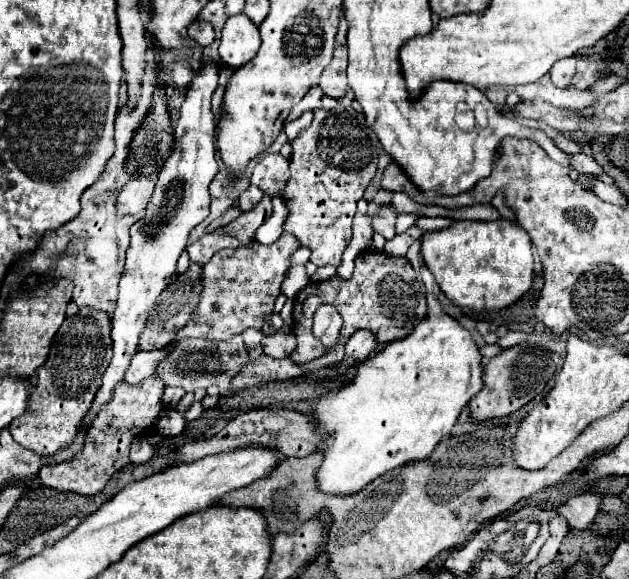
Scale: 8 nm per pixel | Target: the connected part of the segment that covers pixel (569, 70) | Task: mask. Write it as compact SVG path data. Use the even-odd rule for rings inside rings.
M575 57L561 59L559 63L555 63L555 67L549 71L551 73L551 81L557 87L569 87L569 83L571 83L571 79L575 75L575 63L577 63Z

